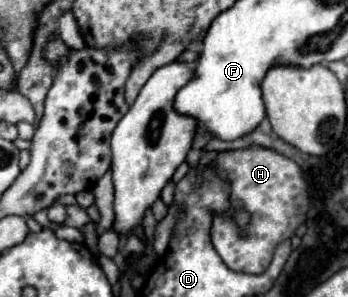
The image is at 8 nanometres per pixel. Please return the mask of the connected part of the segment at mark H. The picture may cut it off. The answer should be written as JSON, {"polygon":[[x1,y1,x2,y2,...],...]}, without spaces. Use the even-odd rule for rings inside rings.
{"polygon":[[250,146,244,150,218,152,208,168,230,186,230,208,222,214,212,214,210,236,214,250,234,272,262,274,270,266,276,246,292,238,296,228,306,220,310,192,300,166,272,148],[240,208,250,214,244,228,236,224,236,214]]}

